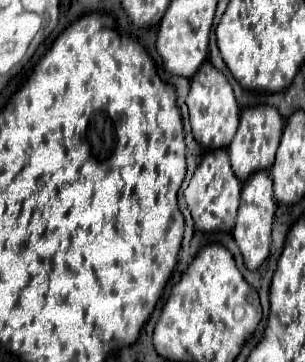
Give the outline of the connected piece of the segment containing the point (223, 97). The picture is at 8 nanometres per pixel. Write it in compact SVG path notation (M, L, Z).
M206 61L196 71L196 77L192 77L192 85L190 85L186 105L190 111L190 125L192 125L194 139L202 147L206 147L208 151L226 149L230 145L236 129L238 129L240 109L238 109L238 103L234 99L234 93L232 93L228 79L218 69L214 69L214 65L210 61Z

